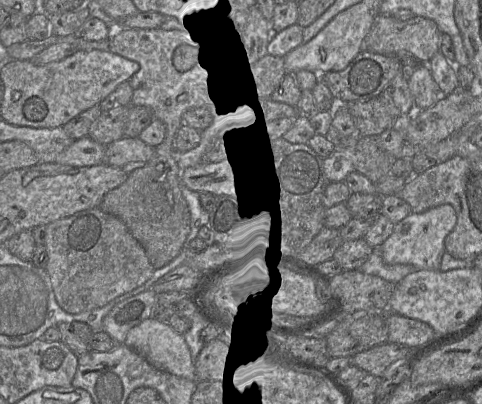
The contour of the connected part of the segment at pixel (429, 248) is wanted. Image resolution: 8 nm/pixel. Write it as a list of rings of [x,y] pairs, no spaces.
[[[442,204],[422,213],[411,212],[395,224],[391,235],[379,247],[388,265],[409,264],[416,270],[439,270],[445,252],[444,241],[457,224],[457,214],[450,204]]]

